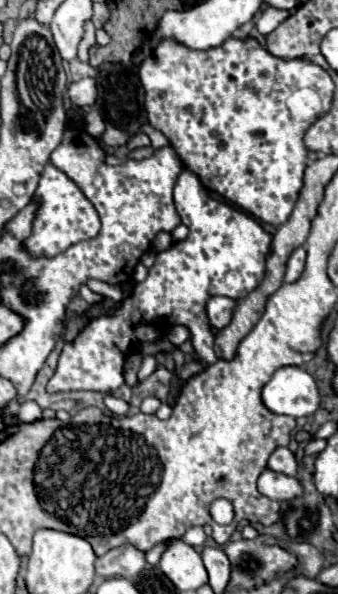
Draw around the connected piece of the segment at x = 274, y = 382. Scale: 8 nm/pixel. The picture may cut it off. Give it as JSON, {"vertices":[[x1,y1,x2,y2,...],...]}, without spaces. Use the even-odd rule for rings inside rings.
{"vertices":[[282,366,274,372,262,390,268,410,292,418,312,416,320,406,320,394,314,378,300,366]]}

